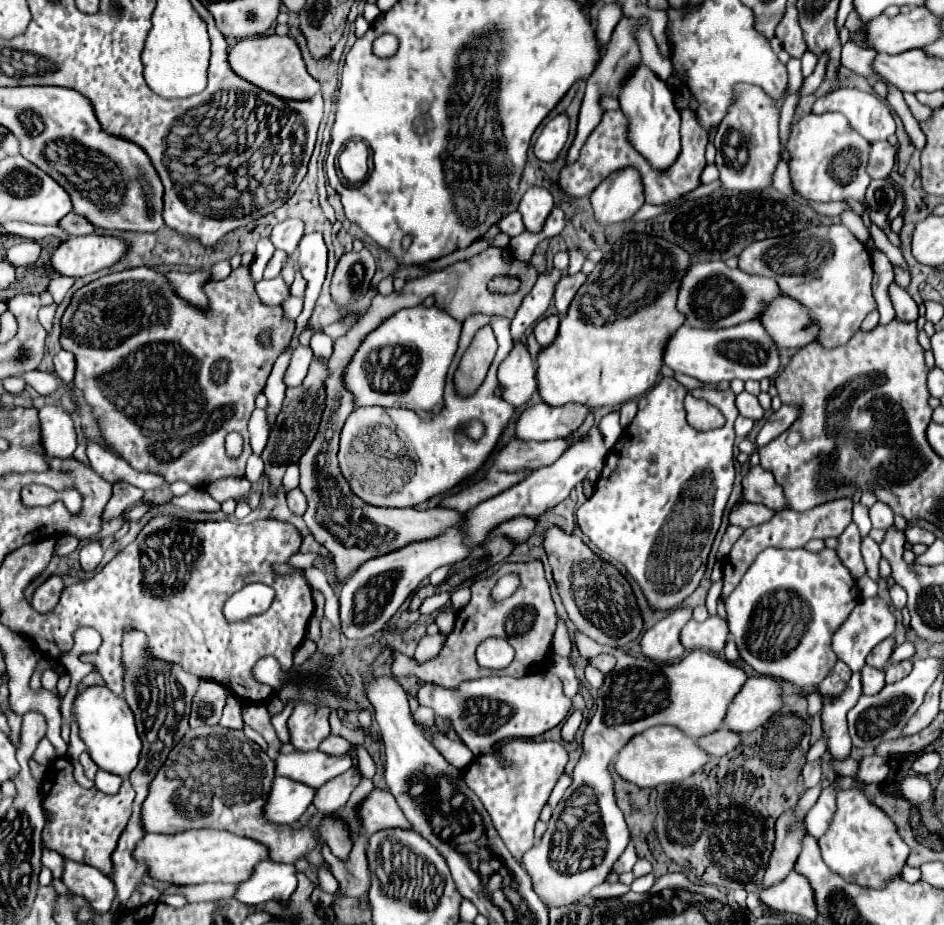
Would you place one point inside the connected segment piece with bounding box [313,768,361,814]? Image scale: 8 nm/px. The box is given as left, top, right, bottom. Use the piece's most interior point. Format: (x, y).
(333, 794)

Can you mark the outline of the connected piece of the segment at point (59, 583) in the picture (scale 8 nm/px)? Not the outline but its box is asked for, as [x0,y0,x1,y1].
[33,576,64,614]

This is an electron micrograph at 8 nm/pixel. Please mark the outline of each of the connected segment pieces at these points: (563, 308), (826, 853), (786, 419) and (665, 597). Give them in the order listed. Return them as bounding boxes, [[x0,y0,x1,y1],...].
[[555,272,587,316],[817,790,909,888],[755,404,801,446],[575,378,739,610]]

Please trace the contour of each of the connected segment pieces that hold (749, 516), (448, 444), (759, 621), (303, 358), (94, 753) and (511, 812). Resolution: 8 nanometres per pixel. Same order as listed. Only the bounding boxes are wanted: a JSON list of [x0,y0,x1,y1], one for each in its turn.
[[729,502,775,528],[339,314,513,508],[725,548,857,688],[285,346,313,386],[73,686,141,778],[463,710,582,858]]

